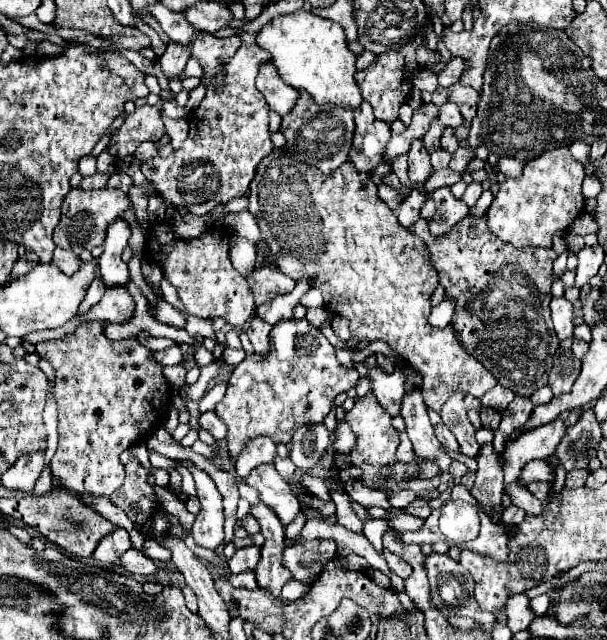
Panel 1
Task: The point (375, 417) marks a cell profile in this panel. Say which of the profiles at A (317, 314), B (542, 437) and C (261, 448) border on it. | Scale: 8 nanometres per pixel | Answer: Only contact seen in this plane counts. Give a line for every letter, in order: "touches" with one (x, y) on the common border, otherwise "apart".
A: apart
B: apart
C: apart

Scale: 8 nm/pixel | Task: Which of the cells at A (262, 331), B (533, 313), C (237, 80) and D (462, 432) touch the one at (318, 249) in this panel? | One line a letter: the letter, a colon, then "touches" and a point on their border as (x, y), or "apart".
A: apart
B: touches (473, 355)
C: touches (257, 166)
D: touches (449, 397)

